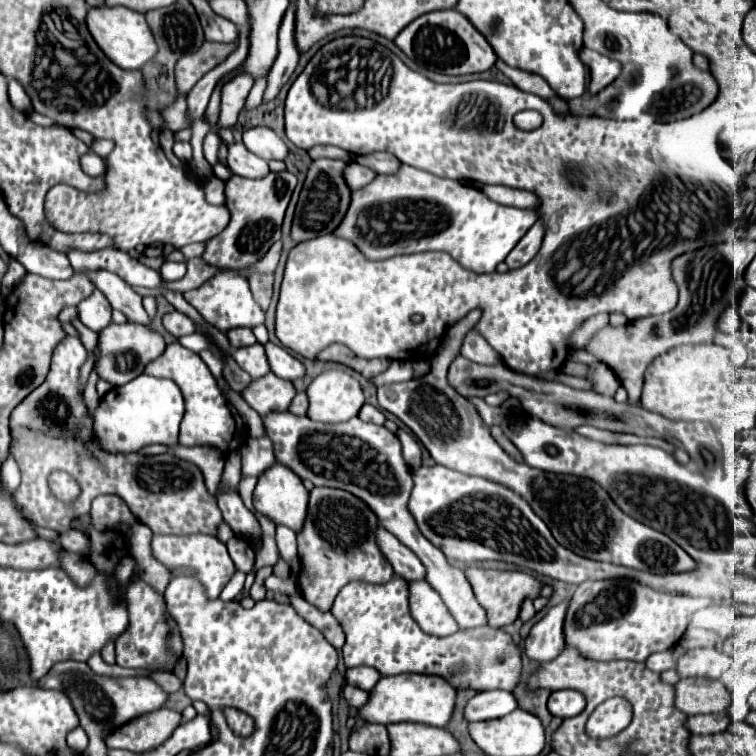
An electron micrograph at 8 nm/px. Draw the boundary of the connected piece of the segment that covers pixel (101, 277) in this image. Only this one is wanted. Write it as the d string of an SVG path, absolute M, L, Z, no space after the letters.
M106 270L86 272L86 274L92 278L96 288L108 298L110 306L120 310L128 322L150 326L150 316L142 308L142 298L124 280L120 280L120 276Z

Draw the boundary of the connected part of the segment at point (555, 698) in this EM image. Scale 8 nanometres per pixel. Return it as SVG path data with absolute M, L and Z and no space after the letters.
M556 690L548 698L548 710L552 716L572 718L578 716L586 706L584 696L578 690Z

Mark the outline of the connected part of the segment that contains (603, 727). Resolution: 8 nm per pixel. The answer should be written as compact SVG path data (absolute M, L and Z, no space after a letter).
M612 698L596 706L592 716L588 718L586 730L592 738L608 738L622 732L632 720L632 706L628 700Z

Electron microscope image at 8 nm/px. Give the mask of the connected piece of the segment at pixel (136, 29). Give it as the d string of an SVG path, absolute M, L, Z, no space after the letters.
M98 6L90 8L86 14L86 26L100 46L100 50L120 68L124 70L138 70L142 64L146 64L156 54L156 42L154 36L146 24L144 14L134 12L126 6Z

